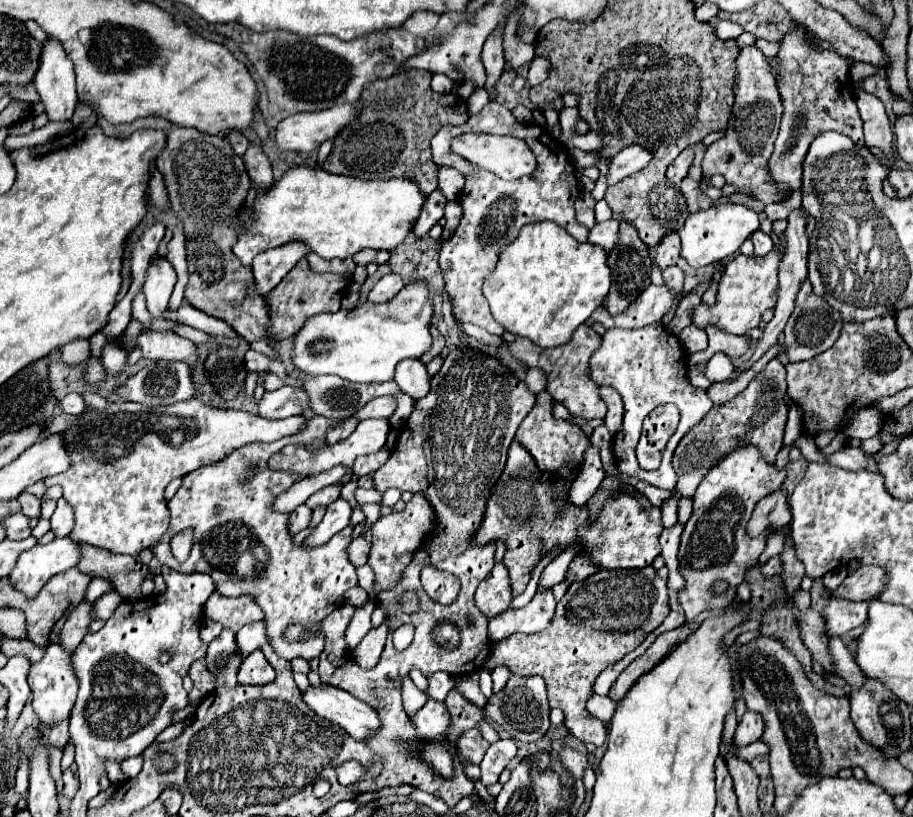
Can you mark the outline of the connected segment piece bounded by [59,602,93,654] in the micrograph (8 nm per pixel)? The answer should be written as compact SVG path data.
M81 602L65 620L63 630L61 630L61 638L59 638L59 646L63 646L69 654L79 646L79 642L83 640L83 636L87 634L89 622L93 620L91 616L91 604Z

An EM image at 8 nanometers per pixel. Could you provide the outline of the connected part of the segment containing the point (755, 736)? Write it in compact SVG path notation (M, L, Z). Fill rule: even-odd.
M745 712L743 720L737 724L737 730L735 730L735 738L733 738L733 744L735 748L743 748L751 742L757 742L763 734L763 720L759 714L755 712Z

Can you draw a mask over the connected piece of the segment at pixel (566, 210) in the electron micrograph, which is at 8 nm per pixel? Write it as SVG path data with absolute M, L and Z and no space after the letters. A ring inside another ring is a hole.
M489 102L477 116L471 116L463 126L443 126L431 140L433 162L439 166L453 166L465 176L465 188L459 196L459 204L463 208L463 218L457 232L441 244L439 250L439 268L445 280L445 290L453 302L453 312L457 320L471 322L475 326L485 328L491 334L503 336L503 326L499 326L491 312L489 302L485 300L481 288L499 262L499 254L505 246L515 242L519 230L525 224L549 220L557 226L565 228L577 242L587 242L589 230L575 220L575 200L579 196L579 180L575 166L569 160L569 152L555 140L543 126L525 124L513 118L513 114L497 102ZM473 132L478 134L509 135L521 138L537 156L537 168L533 174L523 176L519 180L501 180L499 176L481 170L479 166L463 160L461 156L451 152L451 140L458 135Z

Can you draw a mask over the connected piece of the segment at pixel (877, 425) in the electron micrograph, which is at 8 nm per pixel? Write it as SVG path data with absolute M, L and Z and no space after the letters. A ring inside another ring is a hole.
M869 406L861 410L861 414L855 416L855 420L843 430L851 438L861 438L865 440L873 437L882 428L883 420L880 412L875 406Z

